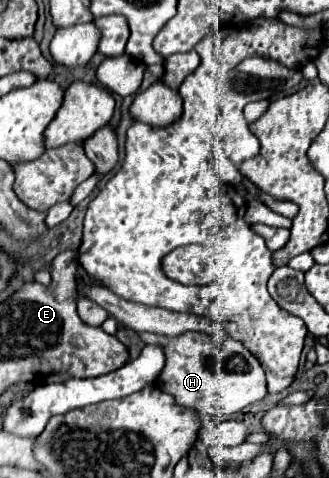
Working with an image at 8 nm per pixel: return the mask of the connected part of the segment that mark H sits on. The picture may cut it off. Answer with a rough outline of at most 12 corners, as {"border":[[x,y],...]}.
{"border":[[138,332],[160,344],[156,386],[178,406],[230,416],[266,396],[238,340]]}

